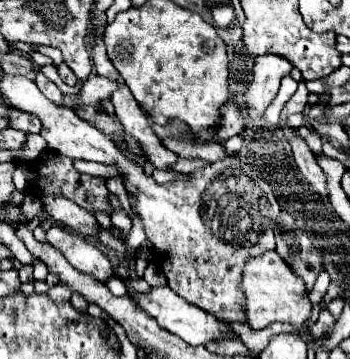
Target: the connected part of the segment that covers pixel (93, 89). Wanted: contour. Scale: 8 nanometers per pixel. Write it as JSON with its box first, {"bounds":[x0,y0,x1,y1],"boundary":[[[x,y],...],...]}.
{"bounds":[64,73,119,108],"boundary":[[[91,73],[91,77],[81,85],[79,93],[64,96],[64,106],[68,108],[81,107],[81,105],[99,105],[105,99],[111,99],[113,91],[117,91],[119,83],[109,77],[101,77]]]}

